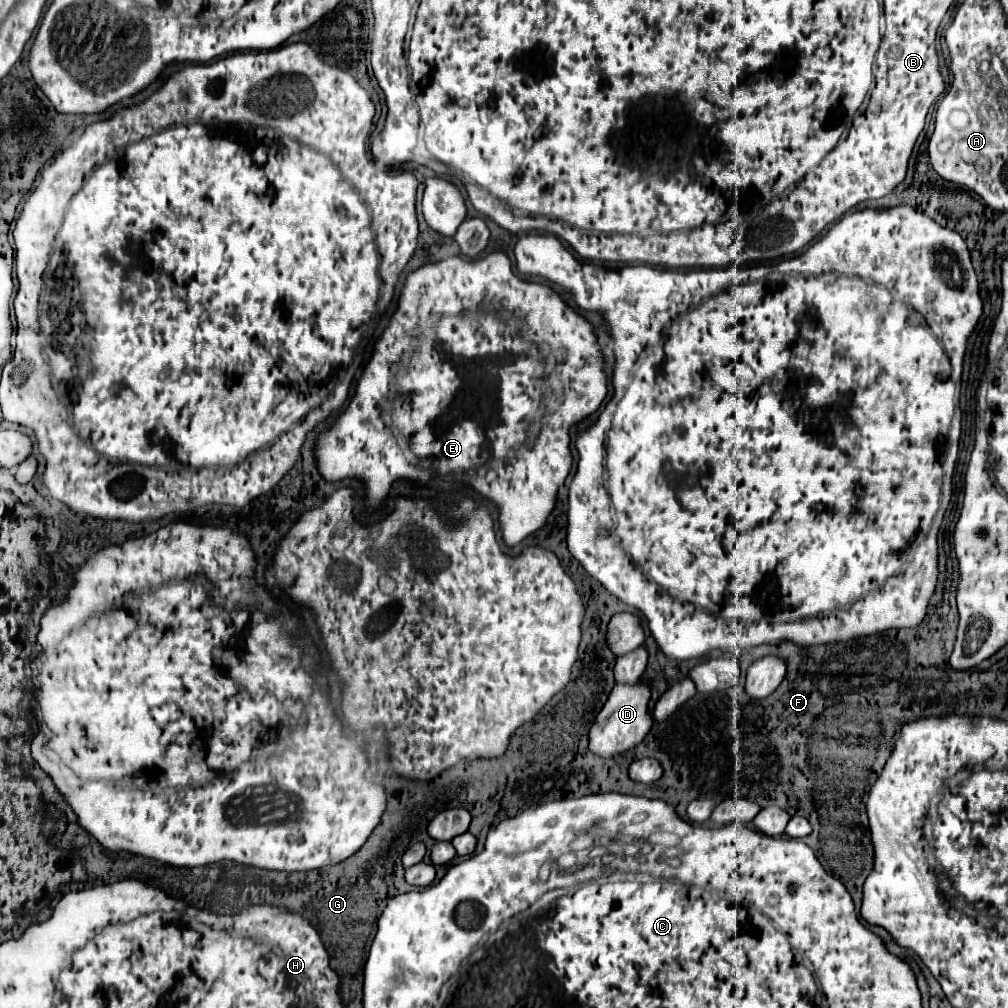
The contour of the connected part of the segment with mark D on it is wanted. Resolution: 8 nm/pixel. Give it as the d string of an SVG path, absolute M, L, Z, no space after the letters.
M642 679L634 685L616 683L606 705L602 707L602 711L598 713L598 717L590 729L590 751L600 757L612 757L616 753L636 747L652 727L652 717L648 713L648 701L650 701L650 683L648 681Z

